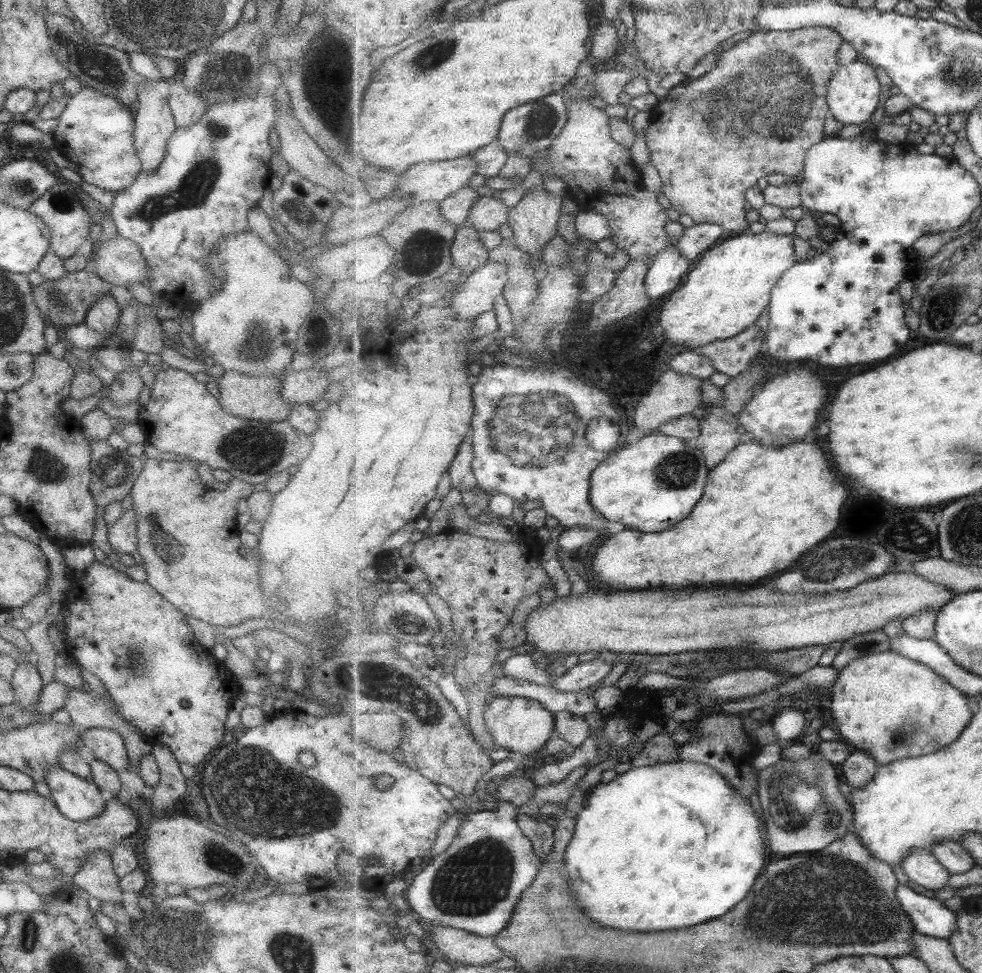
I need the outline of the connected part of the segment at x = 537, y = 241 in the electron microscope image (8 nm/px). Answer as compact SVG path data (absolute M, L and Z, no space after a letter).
M541 184L539 187L530 189L520 203L510 210L509 223L515 231L515 240L525 252L531 255L531 268L533 270L537 266L547 267L543 260L543 252L545 252L543 248L549 246L549 243L556 236L560 236L558 224L562 218L562 208L564 208L564 197L552 194L544 184Z

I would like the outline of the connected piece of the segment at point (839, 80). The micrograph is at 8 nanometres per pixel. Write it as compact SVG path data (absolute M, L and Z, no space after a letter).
M869 60L841 65L840 70L832 79L828 98L831 103L832 116L840 122L846 124L864 124L864 122L868 122L876 114L878 106L882 104L882 84L878 80L876 65Z

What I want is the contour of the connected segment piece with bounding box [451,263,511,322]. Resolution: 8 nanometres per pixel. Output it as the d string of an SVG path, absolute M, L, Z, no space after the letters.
M505 263L484 266L463 284L451 306L463 320L478 320L480 314L494 310L498 298L505 297L510 277Z

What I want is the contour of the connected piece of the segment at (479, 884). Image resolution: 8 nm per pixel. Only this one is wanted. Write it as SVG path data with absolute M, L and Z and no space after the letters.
M509 802L500 804L500 808L494 811L485 807L477 807L471 811L454 845L434 858L432 864L423 869L411 884L406 898L415 910L416 917L425 925L450 926L493 938L510 926L516 914L516 906L528 888L536 882L543 868L540 856L534 852L532 840L520 828L518 813L519 807Z

